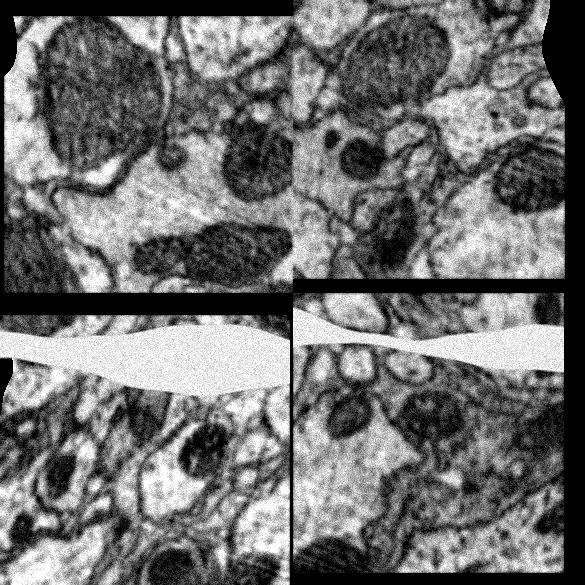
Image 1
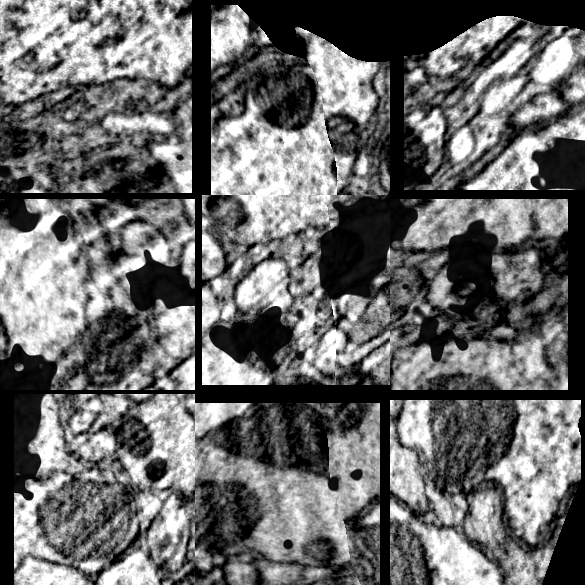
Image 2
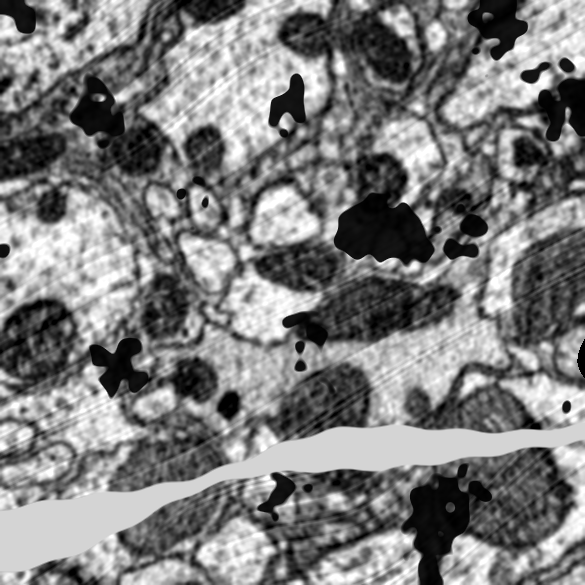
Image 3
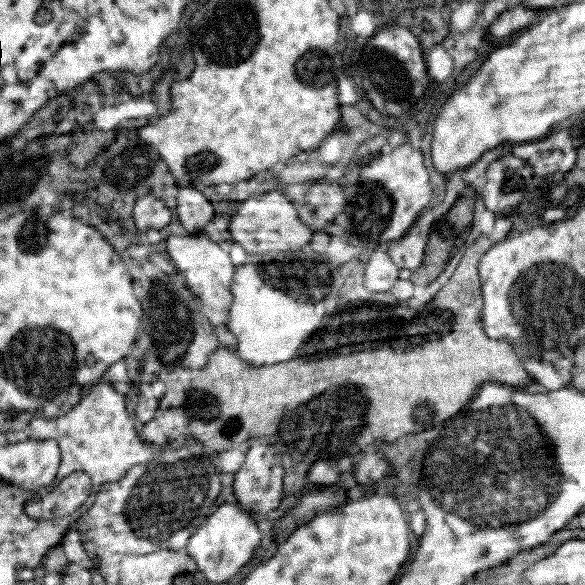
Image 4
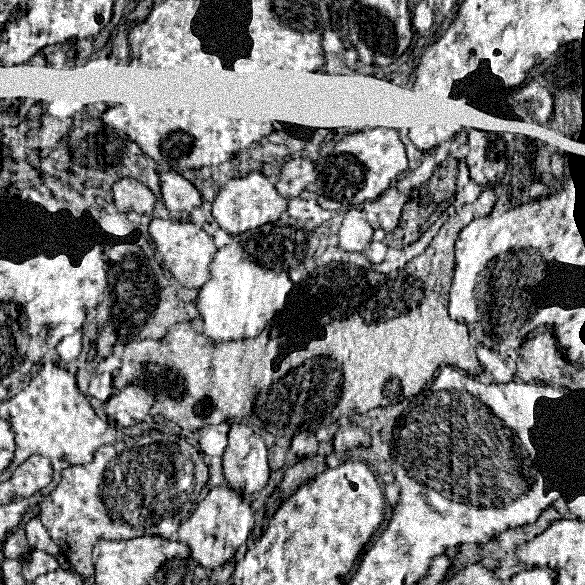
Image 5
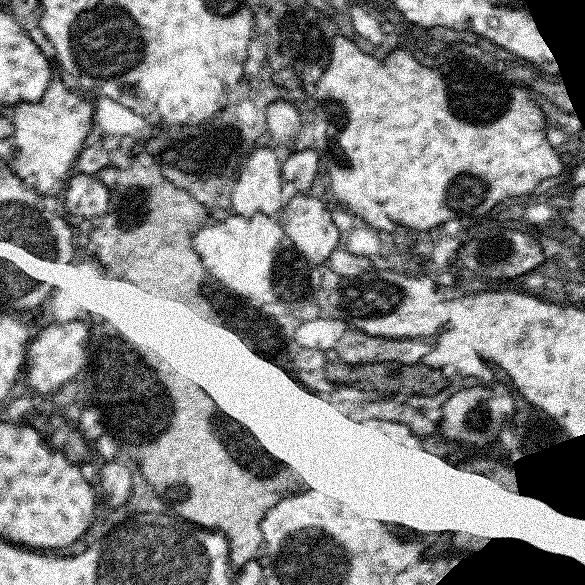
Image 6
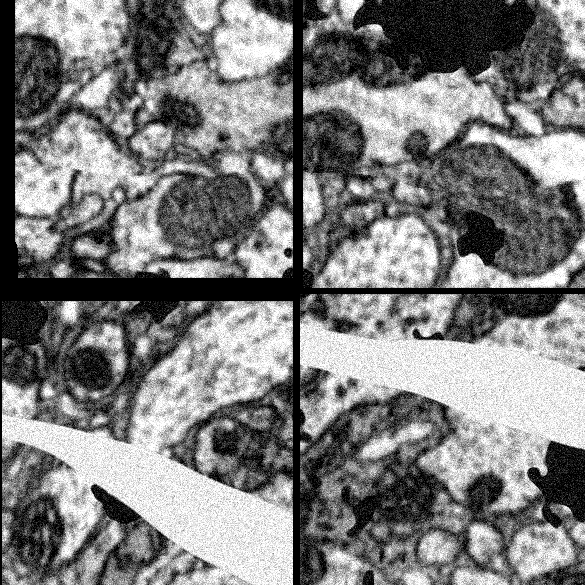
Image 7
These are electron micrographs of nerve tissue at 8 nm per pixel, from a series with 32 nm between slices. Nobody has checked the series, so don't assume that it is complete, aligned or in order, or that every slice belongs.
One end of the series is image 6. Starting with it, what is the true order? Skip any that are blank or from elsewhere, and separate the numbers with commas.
6, 7, 5, 4, 2, 3, 1

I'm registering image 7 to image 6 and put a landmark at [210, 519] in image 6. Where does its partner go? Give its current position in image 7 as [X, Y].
[455, 127]

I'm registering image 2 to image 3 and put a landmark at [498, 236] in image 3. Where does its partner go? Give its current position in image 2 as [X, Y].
[402, 351]

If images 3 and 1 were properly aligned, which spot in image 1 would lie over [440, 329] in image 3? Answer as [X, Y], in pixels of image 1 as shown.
[144, 233]

